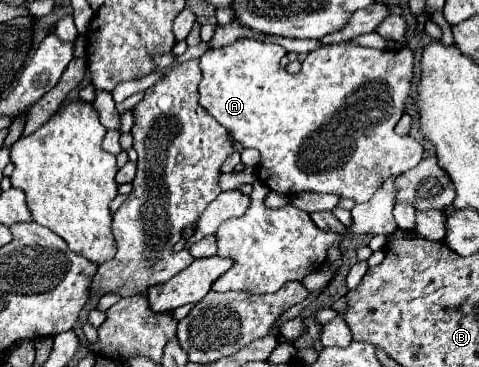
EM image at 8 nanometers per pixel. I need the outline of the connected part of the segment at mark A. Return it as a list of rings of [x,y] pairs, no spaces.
[[[238,38],[222,48],[208,48],[200,58],[200,104],[234,134],[234,140],[262,154],[258,178],[266,182],[270,190],[286,196],[298,192],[326,192],[360,204],[368,202],[386,178],[402,174],[422,160],[422,144],[409,135],[398,136],[394,132],[410,94],[414,68],[412,50],[394,52],[350,46],[346,42],[330,44],[310,52],[296,76],[280,66],[285,54],[280,44]]]

